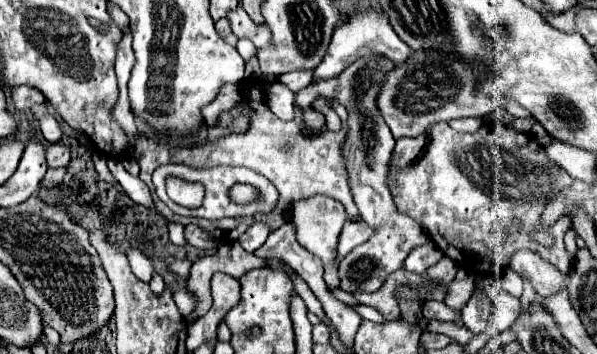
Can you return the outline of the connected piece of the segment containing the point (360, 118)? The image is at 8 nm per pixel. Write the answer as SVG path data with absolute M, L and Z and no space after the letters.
M365 56L357 62L353 62L341 76L333 80L319 80L311 82L303 90L295 94L295 102L315 102L317 96L329 96L335 98L339 104L343 104L349 110L349 136L343 146L343 154L347 160L349 168L349 182L351 190L355 196L355 204L359 208L361 220L373 228L371 238L353 248L347 258L339 266L339 278L341 278L341 290L353 294L357 290L365 292L375 292L379 290L387 276L395 270L399 270L409 256L409 252L419 246L429 242L429 236L423 232L423 228L411 220L409 216L403 216L385 184L387 180L387 164L391 160L391 152L395 148L395 138L391 136L387 124L383 122L375 98L379 92L379 86L385 78L385 74L395 68L395 64L387 58L377 58L377 56Z

